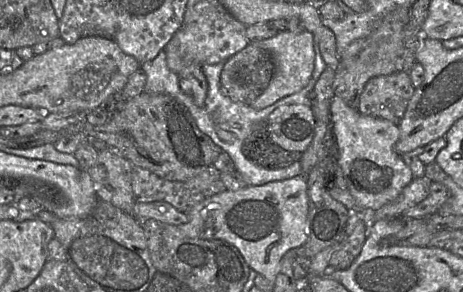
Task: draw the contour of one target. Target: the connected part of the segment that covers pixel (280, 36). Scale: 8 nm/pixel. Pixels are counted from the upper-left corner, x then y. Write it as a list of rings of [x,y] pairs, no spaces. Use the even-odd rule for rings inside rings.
[[[288,30],[279,31],[272,38],[250,42],[256,46],[268,51],[274,62],[274,75],[266,90],[254,100],[250,105],[254,109],[264,109],[278,100],[299,92],[312,78],[314,71],[314,35],[307,30],[301,33],[292,33]]]

